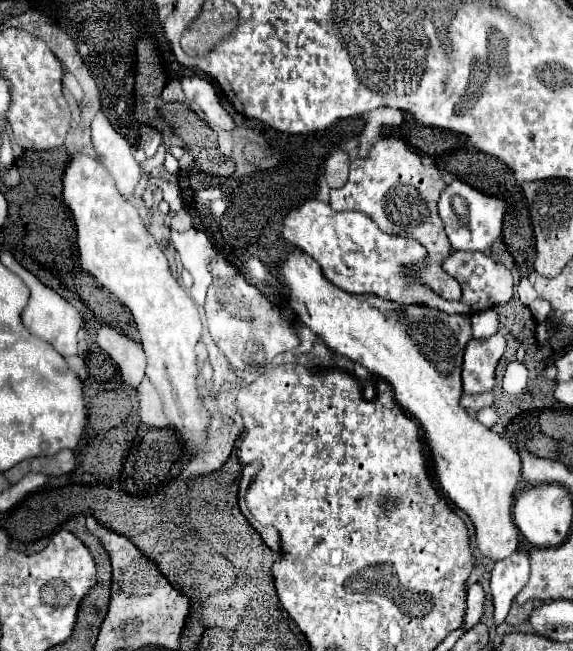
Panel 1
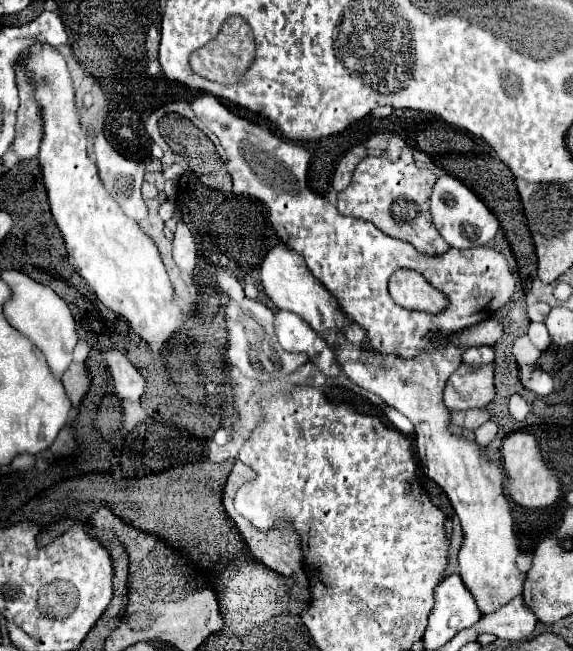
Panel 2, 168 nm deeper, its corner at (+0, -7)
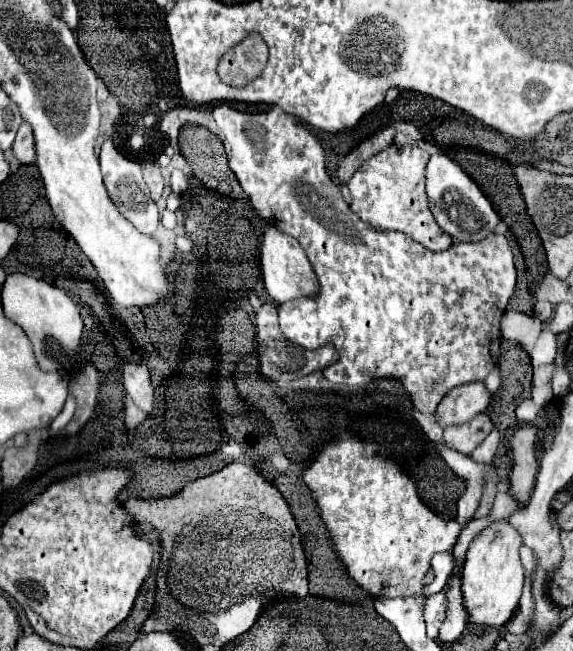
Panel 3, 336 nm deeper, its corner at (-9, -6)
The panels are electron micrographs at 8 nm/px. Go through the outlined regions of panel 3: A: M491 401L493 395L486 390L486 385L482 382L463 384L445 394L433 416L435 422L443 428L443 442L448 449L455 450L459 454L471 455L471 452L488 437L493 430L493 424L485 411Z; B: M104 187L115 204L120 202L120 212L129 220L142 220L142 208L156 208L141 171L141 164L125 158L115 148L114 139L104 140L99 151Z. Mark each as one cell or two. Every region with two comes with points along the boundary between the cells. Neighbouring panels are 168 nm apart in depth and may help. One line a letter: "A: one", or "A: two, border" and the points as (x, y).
A: two, border (484, 413), (478, 413), (465, 423), (443, 428)
B: one

